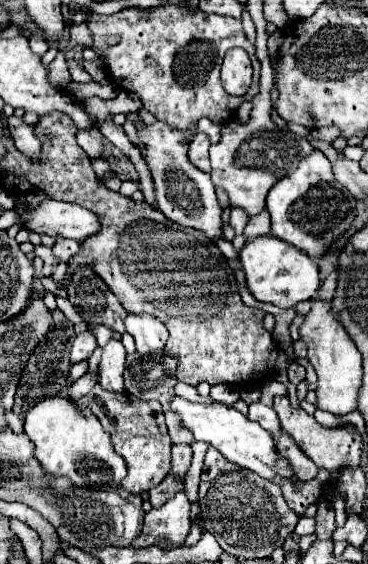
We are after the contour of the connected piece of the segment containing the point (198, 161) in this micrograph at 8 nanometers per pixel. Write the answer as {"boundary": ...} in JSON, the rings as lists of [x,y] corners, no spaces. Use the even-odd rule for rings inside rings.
{"boundary":[[[198,133],[198,135],[192,139],[190,147],[188,147],[188,159],[190,159],[190,163],[192,163],[196,169],[206,171],[206,173],[210,171],[208,147],[210,147],[210,141],[208,141],[208,135],[204,135],[204,133]]]}

